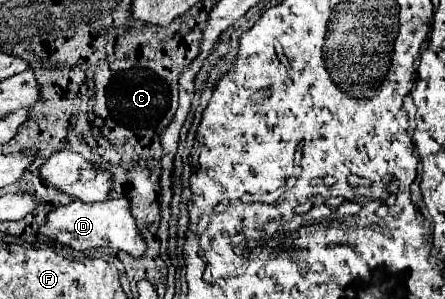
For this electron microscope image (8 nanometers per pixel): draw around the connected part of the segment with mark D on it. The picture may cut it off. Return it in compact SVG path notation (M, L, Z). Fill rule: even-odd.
M126 198L104 200L104 202L94 202L94 204L74 200L72 204L58 206L56 210L46 214L46 220L38 228L36 234L48 236L52 240L58 240L78 250L88 250L94 246L110 246L114 250L124 250L132 256L140 256L146 250L142 236L136 232L136 222L130 214L130 202Z

